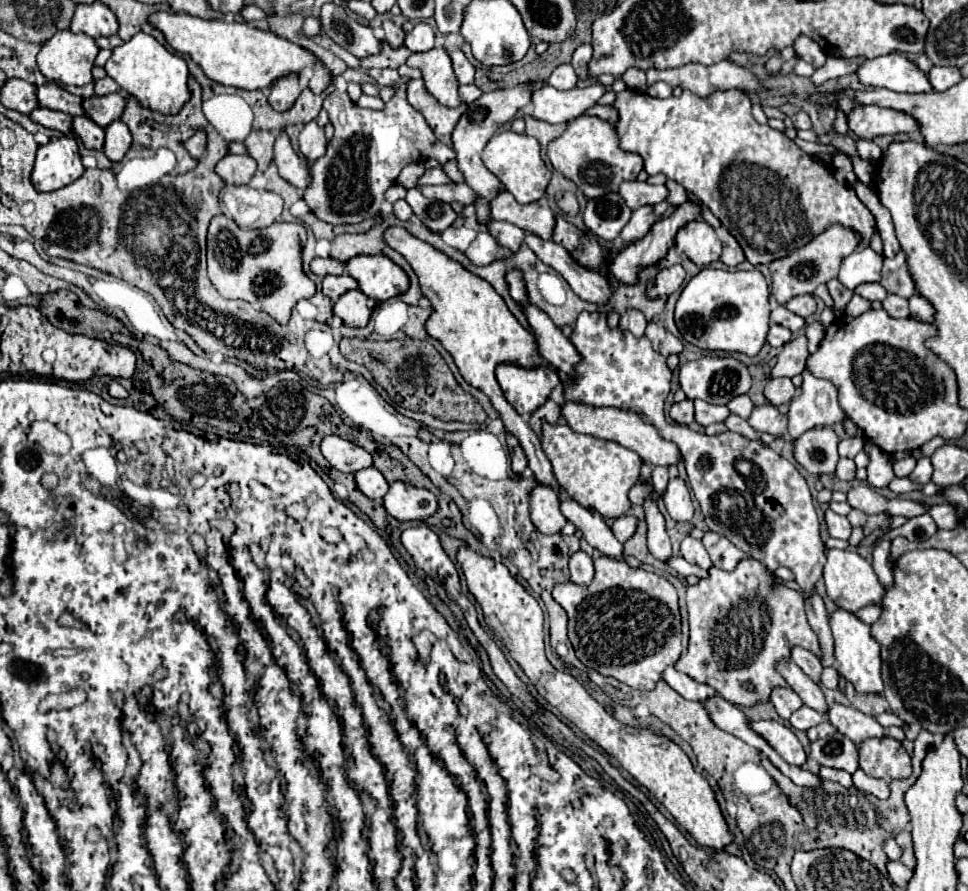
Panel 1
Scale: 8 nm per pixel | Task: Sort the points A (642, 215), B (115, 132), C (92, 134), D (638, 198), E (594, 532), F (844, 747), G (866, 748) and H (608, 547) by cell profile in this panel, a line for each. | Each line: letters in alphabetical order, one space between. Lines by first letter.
A
B
C
D
E H
F
G

